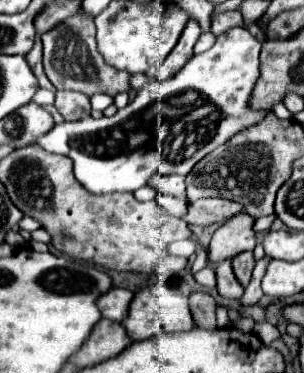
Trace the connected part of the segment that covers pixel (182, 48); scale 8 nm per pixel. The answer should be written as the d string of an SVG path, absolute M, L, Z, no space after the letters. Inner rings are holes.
M191 20L191 22L185 26L185 30L183 30L183 34L181 34L181 38L179 38L179 44L173 48L173 52L167 56L167 60L165 60L165 62L161 64L161 68L157 70L157 80L167 80L169 76L177 74L179 68L185 66L185 64L191 60L191 56L193 56L193 46L195 46L199 34L201 34L199 24L197 24L195 20Z

